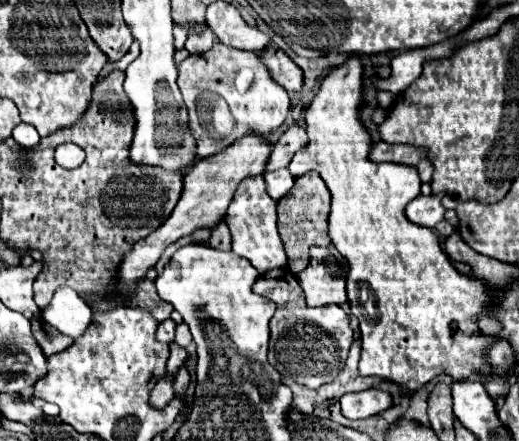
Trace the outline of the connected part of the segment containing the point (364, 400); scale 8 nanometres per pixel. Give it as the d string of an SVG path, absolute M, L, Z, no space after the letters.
M366 389L358 393L346 393L340 399L342 415L348 419L366 419L392 407L392 397L380 389Z

